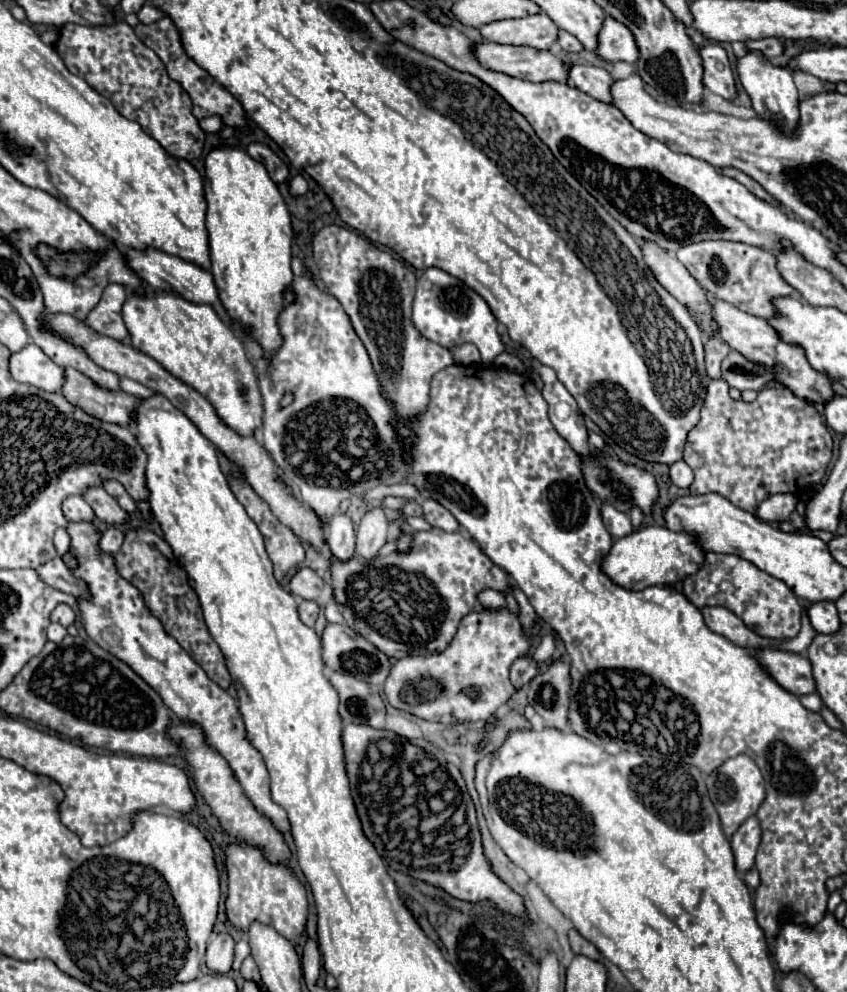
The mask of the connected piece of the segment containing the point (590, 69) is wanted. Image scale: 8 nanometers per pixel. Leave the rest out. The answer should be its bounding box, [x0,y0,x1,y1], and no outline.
[569,62,613,104]

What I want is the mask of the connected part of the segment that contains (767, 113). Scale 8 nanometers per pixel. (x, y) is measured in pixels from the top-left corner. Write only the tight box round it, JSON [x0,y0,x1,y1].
[737,50,799,132]

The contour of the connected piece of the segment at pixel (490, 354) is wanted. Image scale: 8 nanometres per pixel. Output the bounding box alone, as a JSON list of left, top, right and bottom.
[413,268,505,364]

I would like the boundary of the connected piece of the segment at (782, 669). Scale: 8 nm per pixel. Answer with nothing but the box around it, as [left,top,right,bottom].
[757,648,817,696]

